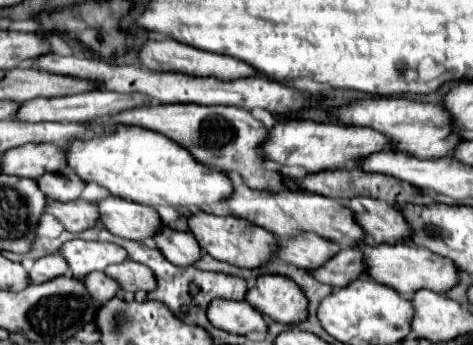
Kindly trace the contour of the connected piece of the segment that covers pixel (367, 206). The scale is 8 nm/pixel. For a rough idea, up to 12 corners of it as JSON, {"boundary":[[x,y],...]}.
{"boundary":[[352,197],[342,205],[376,243],[410,235],[402,213],[380,199]]}

